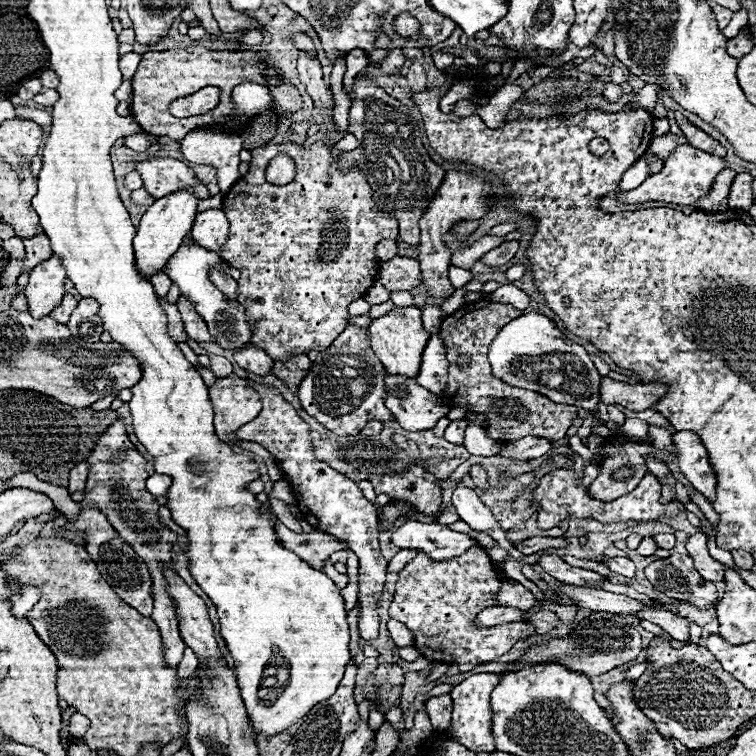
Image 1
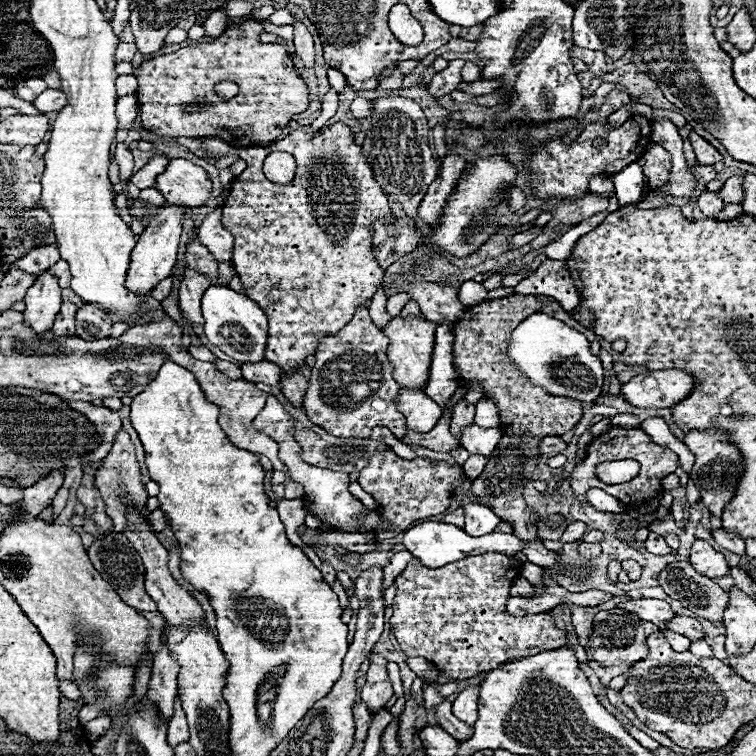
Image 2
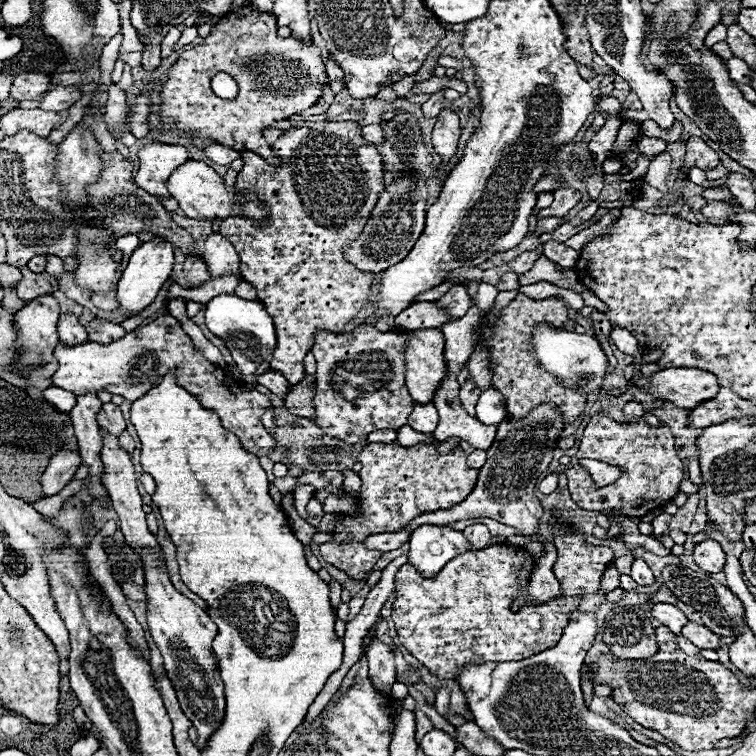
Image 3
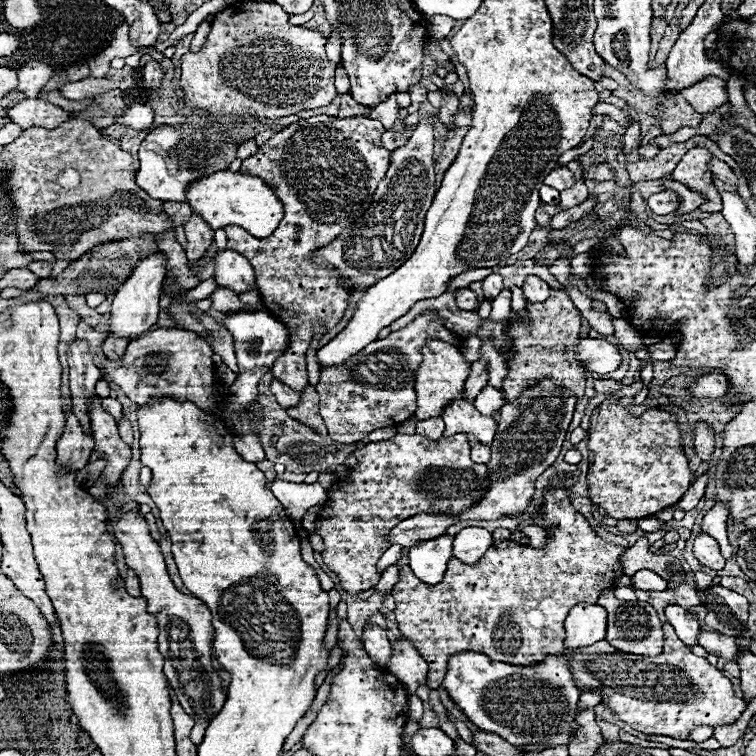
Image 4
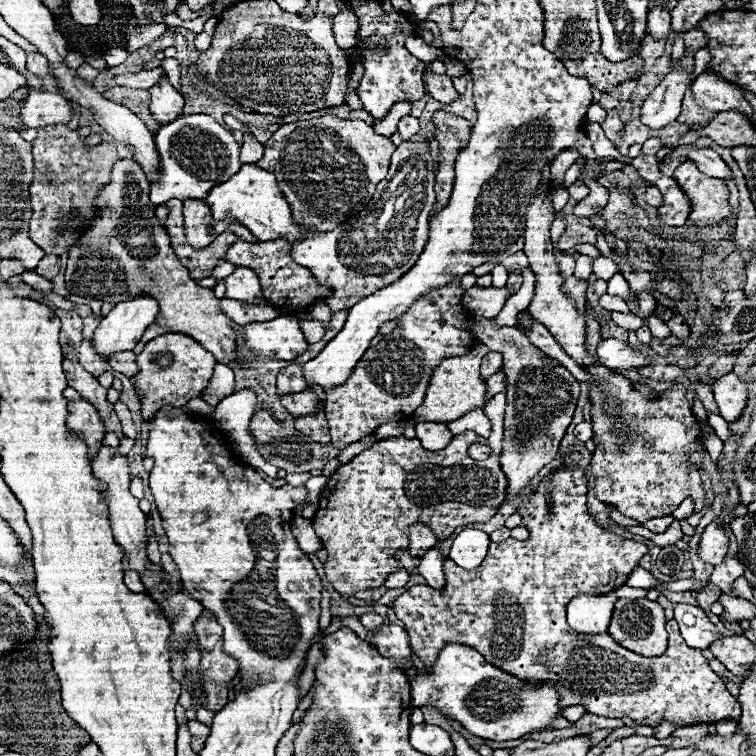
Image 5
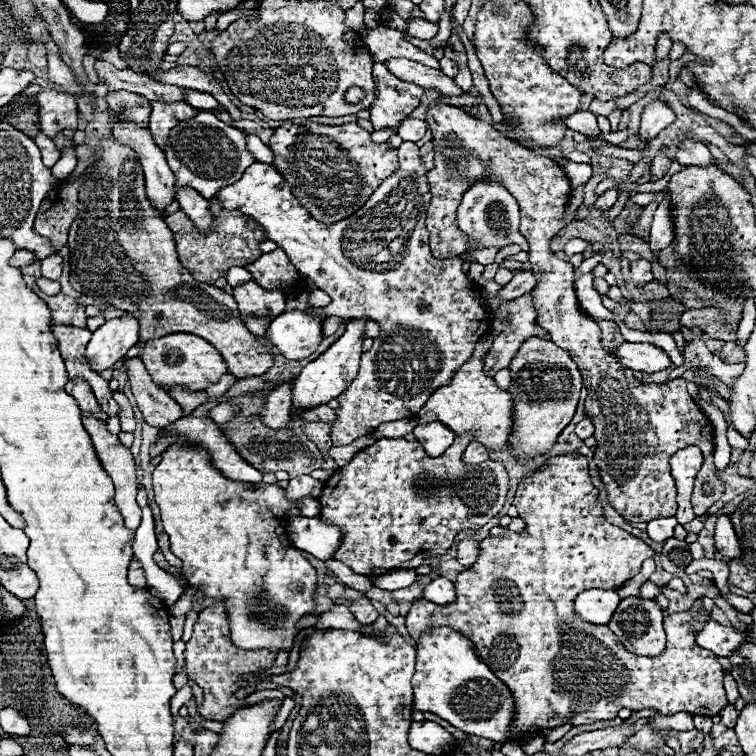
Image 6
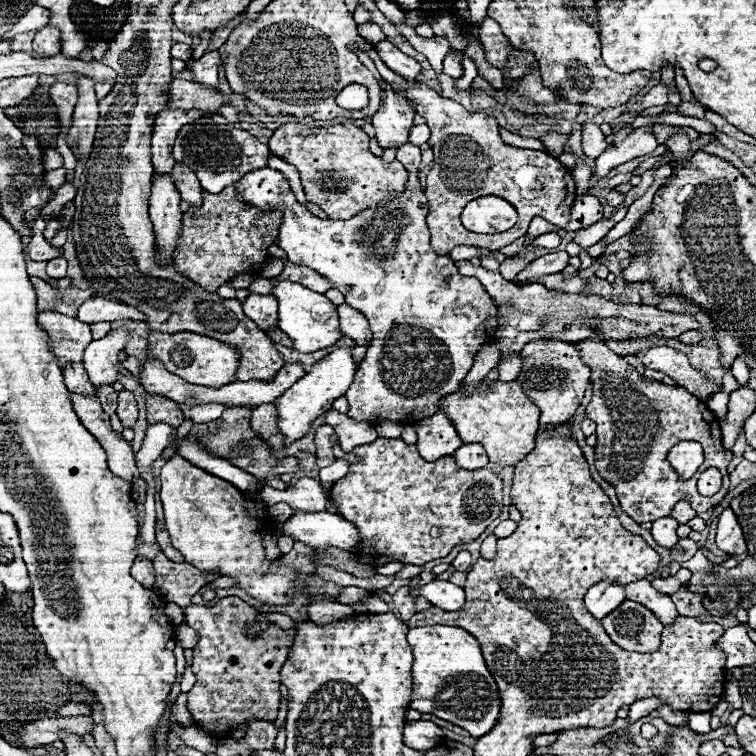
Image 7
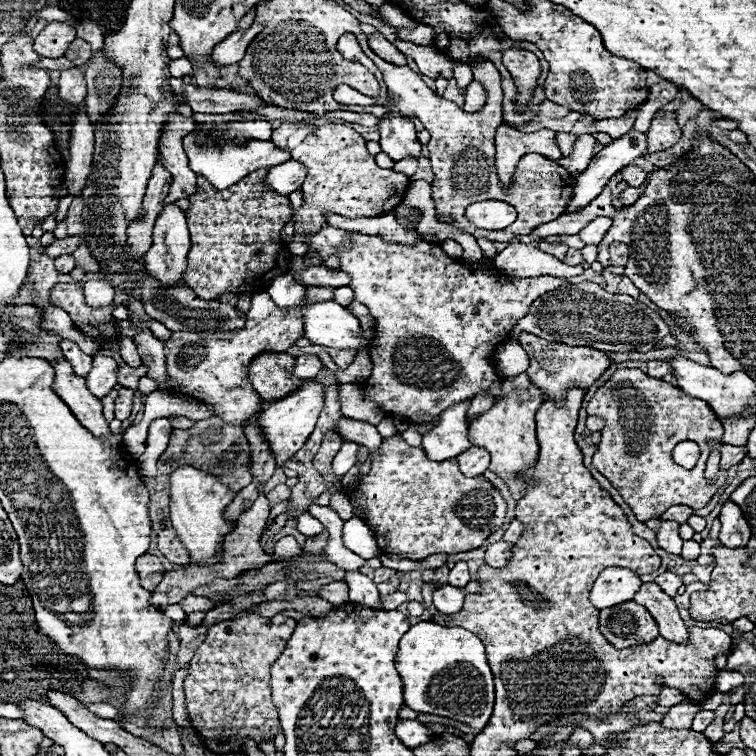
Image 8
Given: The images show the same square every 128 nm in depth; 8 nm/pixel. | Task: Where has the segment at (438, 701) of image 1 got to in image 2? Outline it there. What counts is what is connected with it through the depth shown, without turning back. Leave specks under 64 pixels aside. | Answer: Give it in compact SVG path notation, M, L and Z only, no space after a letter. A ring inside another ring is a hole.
M442 702L440 706L436 706L436 720L438 726L442 726L450 736L454 736L456 740L468 740L472 736L472 728L466 726L464 722L460 722L454 714L452 714L452 704L450 702Z

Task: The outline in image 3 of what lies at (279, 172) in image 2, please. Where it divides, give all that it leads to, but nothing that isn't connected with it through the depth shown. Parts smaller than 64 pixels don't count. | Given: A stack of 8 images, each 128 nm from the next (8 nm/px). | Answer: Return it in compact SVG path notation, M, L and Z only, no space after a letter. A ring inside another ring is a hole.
M254 6L224 14L212 34L202 44L182 52L168 68L168 74L160 78L160 122L174 124L192 138L210 138L238 152L252 150L270 166L280 168L282 162L272 154L262 132L314 106L320 100L322 84L328 82L328 76L316 46L302 44L296 38L278 38L276 30L274 14L258 12ZM216 72L226 72L238 82L240 92L234 100L222 100L212 92L210 80Z

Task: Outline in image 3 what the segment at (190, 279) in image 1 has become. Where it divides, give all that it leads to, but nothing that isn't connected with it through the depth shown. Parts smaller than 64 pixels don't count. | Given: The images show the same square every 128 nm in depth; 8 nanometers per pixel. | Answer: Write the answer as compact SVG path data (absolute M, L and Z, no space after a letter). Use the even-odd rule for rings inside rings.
M218 294L206 304L206 328L224 340L242 374L242 386L254 388L254 376L270 368L270 358L276 346L276 332L266 308L256 300L244 300L236 294Z

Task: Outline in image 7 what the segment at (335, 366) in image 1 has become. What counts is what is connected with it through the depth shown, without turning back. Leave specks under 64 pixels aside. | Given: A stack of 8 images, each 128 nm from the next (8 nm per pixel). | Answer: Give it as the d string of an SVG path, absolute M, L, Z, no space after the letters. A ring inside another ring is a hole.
M402 144L398 148L398 154L396 158L404 164L406 172L408 172L408 182L402 190L402 194L398 194L396 198L388 200L388 202L380 202L376 208L370 208L366 212L358 212L354 218L350 220L326 220L326 218L318 218L314 214L308 212L306 206L302 206L296 196L292 194L290 190L290 184L288 180L278 172L278 170L272 170L272 168L258 168L258 170L252 170L250 174L246 174L244 178L240 178L236 182L236 190L238 190L238 198L242 198L242 202L250 204L250 206L258 206L260 210L278 210L282 212L282 224L278 228L278 246L288 254L288 260L294 262L294 264L300 264L300 266L308 266L312 270L316 270L320 276L328 278L332 288L334 290L340 290L344 294L344 304L356 308L358 312L362 312L368 320L370 320L370 326L372 326L372 332L374 332L374 338L372 338L372 344L368 346L368 352L364 356L364 360L360 362L358 370L356 370L356 376L354 376L354 382L352 386L348 388L346 392L346 400L348 400L348 416L354 418L356 422L372 422L372 424L380 424L384 420L390 420L390 422L418 422L418 420L424 420L432 414L436 414L436 406L438 406L438 400L446 394L452 394L460 388L464 376L468 374L468 370L472 368L472 362L474 362L474 356L476 352L480 350L482 344L490 344L494 340L494 334L496 334L496 318L498 318L498 310L496 310L496 302L488 296L488 292L484 290L484 286L476 280L476 278L468 278L468 276L462 276L454 264L452 258L444 258L444 256L438 256L432 248L430 248L430 232L426 228L426 214L428 214L428 198L426 198L426 192L424 188L420 186L420 180L418 180L418 166L420 166L420 148L414 146L414 144Z

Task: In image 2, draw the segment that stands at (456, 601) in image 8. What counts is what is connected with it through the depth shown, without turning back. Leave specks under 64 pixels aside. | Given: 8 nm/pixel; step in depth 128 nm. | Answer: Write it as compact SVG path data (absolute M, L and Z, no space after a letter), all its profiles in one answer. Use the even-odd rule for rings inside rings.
M422 522L418 526L412 526L404 532L402 542L408 552L412 552L414 558L418 558L424 566L446 566L446 562L454 562L458 558L466 558L466 554L484 554L484 552L498 552L498 554L510 554L514 556L516 552L522 550L524 542L516 538L514 534L504 534L504 532L492 532L484 536L470 536L462 528L454 524L444 524L444 522Z

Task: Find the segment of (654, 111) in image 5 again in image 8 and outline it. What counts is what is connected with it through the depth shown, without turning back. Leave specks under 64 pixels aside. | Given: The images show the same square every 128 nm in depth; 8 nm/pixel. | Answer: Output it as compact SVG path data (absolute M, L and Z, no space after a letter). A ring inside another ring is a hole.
M630 130L622 138L612 140L592 158L588 168L580 176L576 176L574 196L566 208L566 214L576 212L586 204L590 204L590 200L594 200L602 192L602 188L616 172L620 172L624 166L646 154L648 154L648 142L644 132Z

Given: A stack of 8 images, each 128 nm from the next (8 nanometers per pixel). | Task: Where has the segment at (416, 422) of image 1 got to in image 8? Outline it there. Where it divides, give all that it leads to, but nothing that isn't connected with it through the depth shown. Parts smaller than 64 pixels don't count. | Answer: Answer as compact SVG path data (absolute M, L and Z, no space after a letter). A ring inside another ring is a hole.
M470 400L456 402L438 416L438 424L422 436L422 448L430 460L456 458L472 444L466 434L466 412Z

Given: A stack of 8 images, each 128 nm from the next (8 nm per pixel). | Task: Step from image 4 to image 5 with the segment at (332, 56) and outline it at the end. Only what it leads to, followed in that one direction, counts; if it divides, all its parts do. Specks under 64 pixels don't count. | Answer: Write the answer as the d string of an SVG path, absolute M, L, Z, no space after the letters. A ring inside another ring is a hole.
M344 10L334 16L332 30L334 30L336 44L340 44L342 48L352 48L358 34L358 18L350 10Z

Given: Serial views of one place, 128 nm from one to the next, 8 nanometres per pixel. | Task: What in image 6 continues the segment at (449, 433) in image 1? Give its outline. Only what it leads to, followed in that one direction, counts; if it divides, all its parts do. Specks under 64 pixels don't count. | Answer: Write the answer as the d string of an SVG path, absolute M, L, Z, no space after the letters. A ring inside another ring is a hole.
M526 292L512 302L504 302L498 312L498 318L506 316L506 328L494 336L494 346L488 350L484 360L484 374L494 376L498 370L508 368L510 360L518 352L518 346L526 338L548 338L548 332L536 324L536 310L532 306L532 294Z

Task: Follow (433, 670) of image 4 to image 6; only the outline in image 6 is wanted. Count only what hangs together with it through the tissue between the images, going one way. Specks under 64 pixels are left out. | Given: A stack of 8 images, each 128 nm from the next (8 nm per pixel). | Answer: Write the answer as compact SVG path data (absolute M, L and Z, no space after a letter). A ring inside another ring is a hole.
M582 454L556 456L548 462L550 464L534 472L530 478L522 480L514 496L514 506L526 522L526 530L522 534L506 532L500 538L482 540L478 562L460 572L454 582L454 604L438 606L424 598L414 600L406 616L410 636L418 642L422 632L448 626L470 638L482 660L514 694L514 726L522 734L518 742L534 736L538 728L556 728L566 724L566 720L572 720L574 726L592 724L596 720L614 720L622 708L654 708L664 716L676 712L688 712L692 716L720 714L720 710L730 704L722 688L724 670L710 650L694 644L692 630L700 628L698 620L692 620L684 612L666 616L663 623L666 650L660 656L638 656L628 652L608 626L594 626L576 618L574 598L580 592L590 588L620 588L640 572L642 562L652 558L654 550L640 538L604 520L598 490L590 482L588 460Z

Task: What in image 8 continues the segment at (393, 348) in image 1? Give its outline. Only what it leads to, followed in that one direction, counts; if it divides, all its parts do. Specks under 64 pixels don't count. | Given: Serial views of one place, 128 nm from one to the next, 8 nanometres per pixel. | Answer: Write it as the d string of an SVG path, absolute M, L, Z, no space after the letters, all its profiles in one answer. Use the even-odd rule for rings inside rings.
M520 374L516 378L508 378L502 382L502 398L494 402L490 410L484 414L474 416L468 420L468 440L474 446L486 448L492 454L490 460L490 470L496 472L512 492L514 500L520 500L524 496L524 480L518 476L518 470L532 466L538 458L538 442L536 442L536 412L542 406L542 396L540 390L528 380L528 374Z

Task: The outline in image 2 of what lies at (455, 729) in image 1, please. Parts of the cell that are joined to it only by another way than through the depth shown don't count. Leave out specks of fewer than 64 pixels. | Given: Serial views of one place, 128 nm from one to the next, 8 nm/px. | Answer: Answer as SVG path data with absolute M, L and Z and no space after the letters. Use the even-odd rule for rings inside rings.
M470 686L458 694L452 704L452 712L458 720L464 720L468 726L474 726L478 720L478 700L480 700L480 686Z

